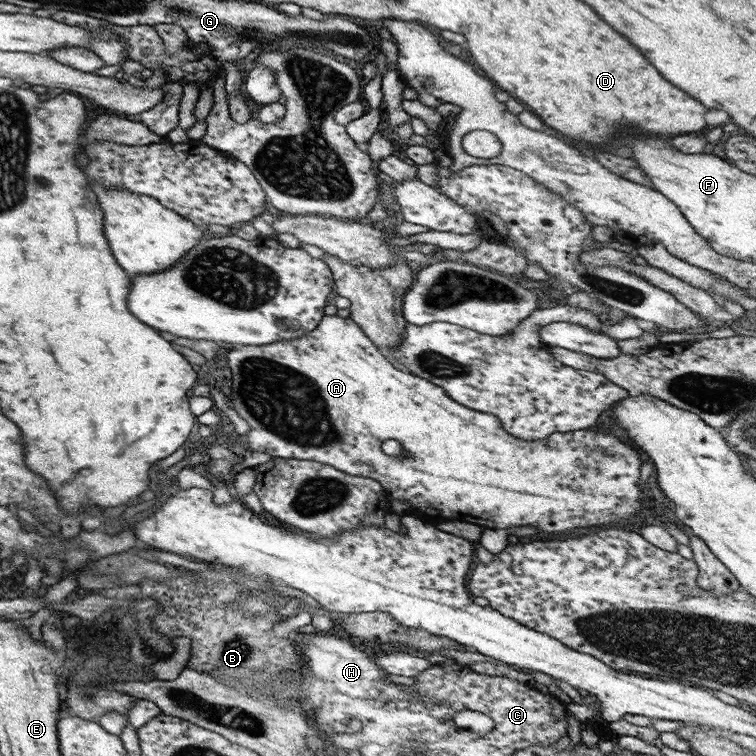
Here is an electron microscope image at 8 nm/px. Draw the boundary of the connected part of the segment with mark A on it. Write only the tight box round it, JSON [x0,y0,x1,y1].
[226,315,644,532]

